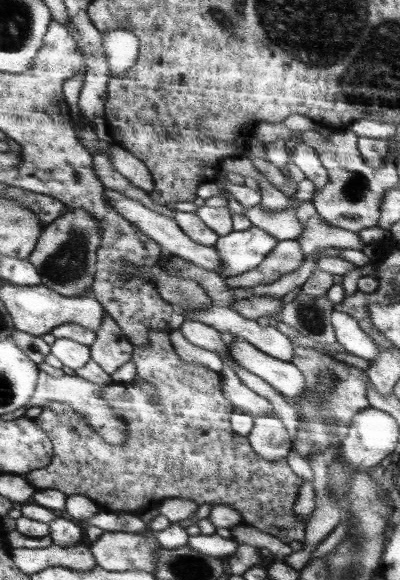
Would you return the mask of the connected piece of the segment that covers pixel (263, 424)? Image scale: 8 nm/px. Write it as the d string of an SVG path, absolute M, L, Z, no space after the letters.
M274 412L255 418L247 437L256 455L268 461L286 459L293 449L285 422Z

